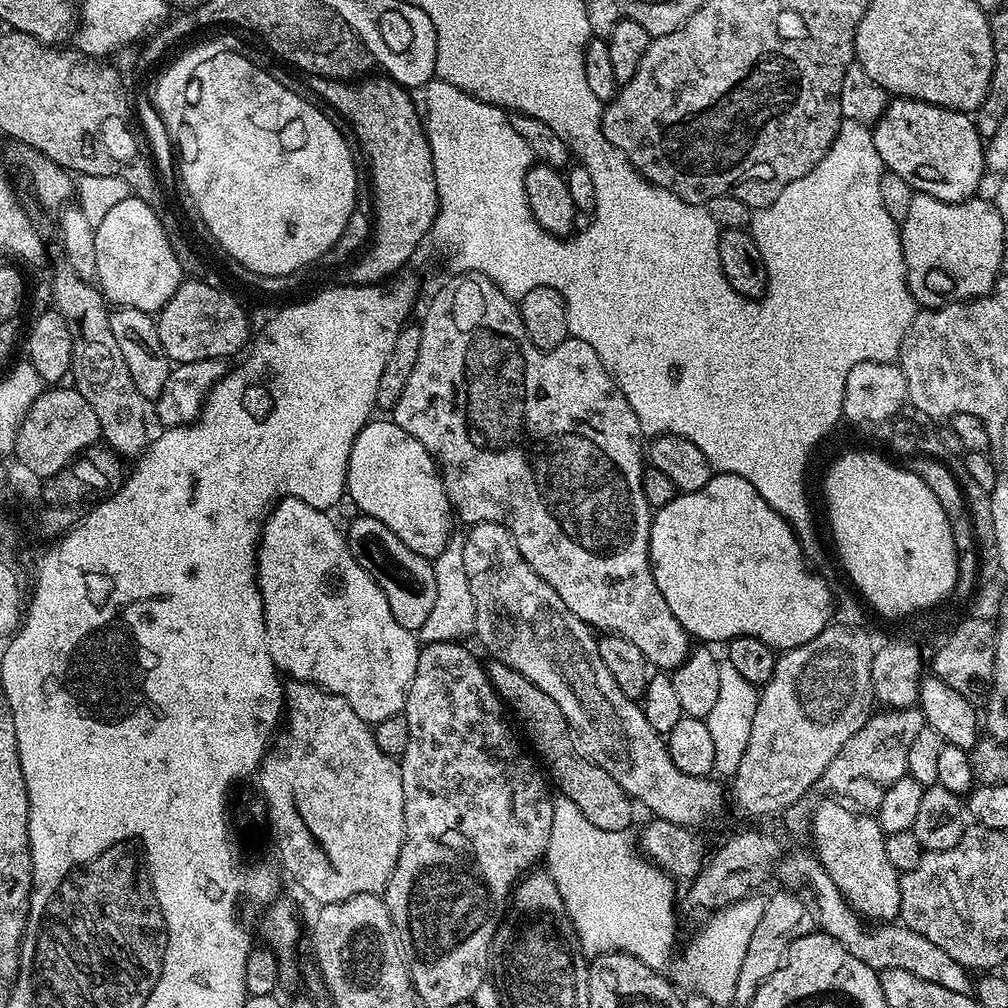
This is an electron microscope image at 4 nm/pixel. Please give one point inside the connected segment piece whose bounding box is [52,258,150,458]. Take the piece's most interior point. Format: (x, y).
(99, 373)

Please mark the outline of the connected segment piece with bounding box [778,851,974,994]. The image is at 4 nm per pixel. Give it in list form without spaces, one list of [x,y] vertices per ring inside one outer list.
[[[789,851],[778,865],[778,876],[780,872],[780,880],[784,883],[781,885],[796,886],[792,884],[808,883],[813,896],[811,899],[814,901],[814,920],[819,931],[850,950],[850,954],[854,954],[858,962],[866,962],[866,966],[875,968],[879,973],[886,970],[906,970],[906,974],[914,974],[914,978],[941,984],[955,992],[968,994],[973,991],[974,980],[973,977],[968,977],[971,976],[969,969],[954,962],[954,958],[950,958],[950,954],[946,954],[942,946],[937,946],[936,943],[930,942],[930,938],[910,930],[903,922],[880,922],[875,926],[866,923],[864,917],[848,905],[838,886],[834,886],[830,874],[826,874],[826,870],[811,851],[791,852]]]

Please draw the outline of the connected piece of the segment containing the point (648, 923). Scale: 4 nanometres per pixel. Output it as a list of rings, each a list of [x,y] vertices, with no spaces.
[[[557,795],[552,805],[554,822],[550,826],[546,870],[554,878],[554,886],[558,886],[558,894],[562,894],[562,902],[576,928],[581,948],[588,954],[613,950],[628,952],[646,962],[646,966],[663,969],[663,964],[672,956],[672,943],[676,940],[678,892],[676,896],[673,877],[641,855],[631,831],[615,832],[594,826],[570,798],[562,795]]]

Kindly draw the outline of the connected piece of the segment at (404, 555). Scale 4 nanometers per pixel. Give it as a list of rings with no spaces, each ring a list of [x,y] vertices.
[[[360,514],[349,528],[346,528],[346,539],[350,554],[378,582],[378,586],[386,594],[386,602],[390,602],[390,610],[394,614],[394,622],[406,630],[419,633],[422,622],[430,615],[434,607],[435,583],[432,560],[420,556],[410,546],[406,546],[382,522]]]

